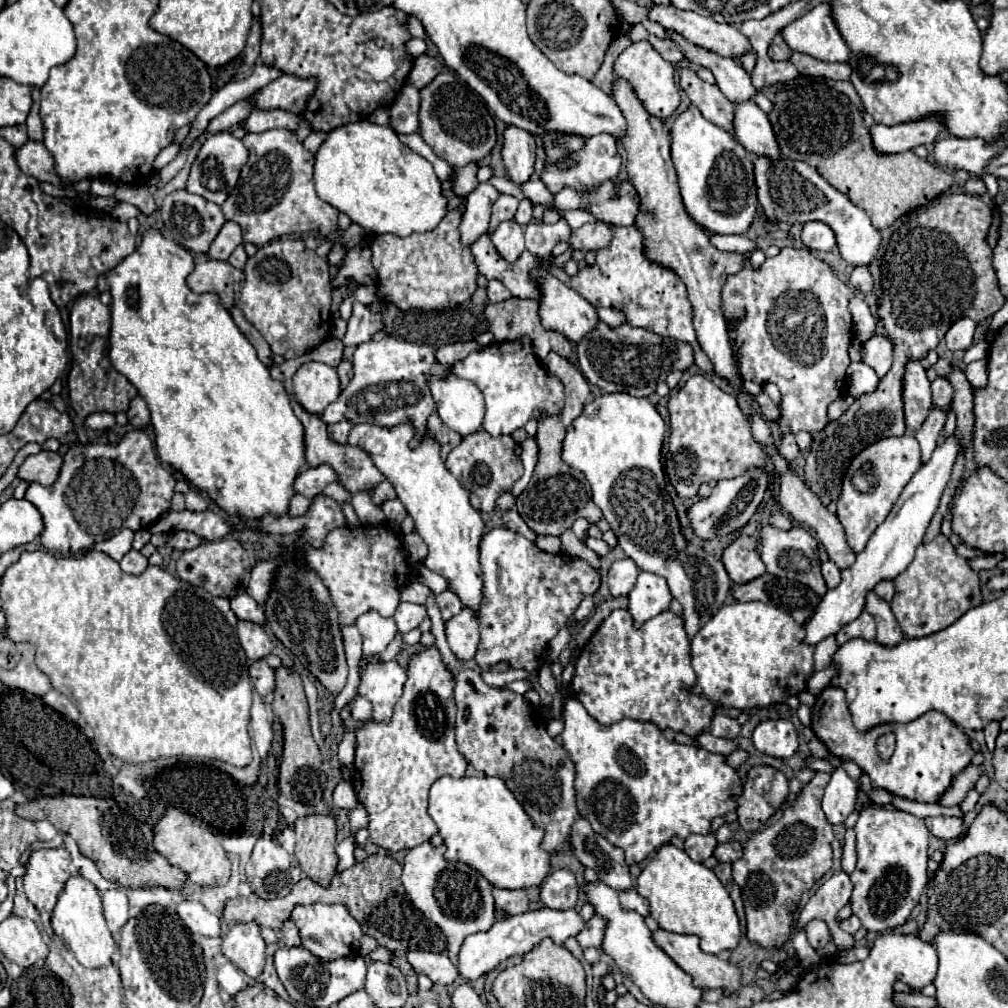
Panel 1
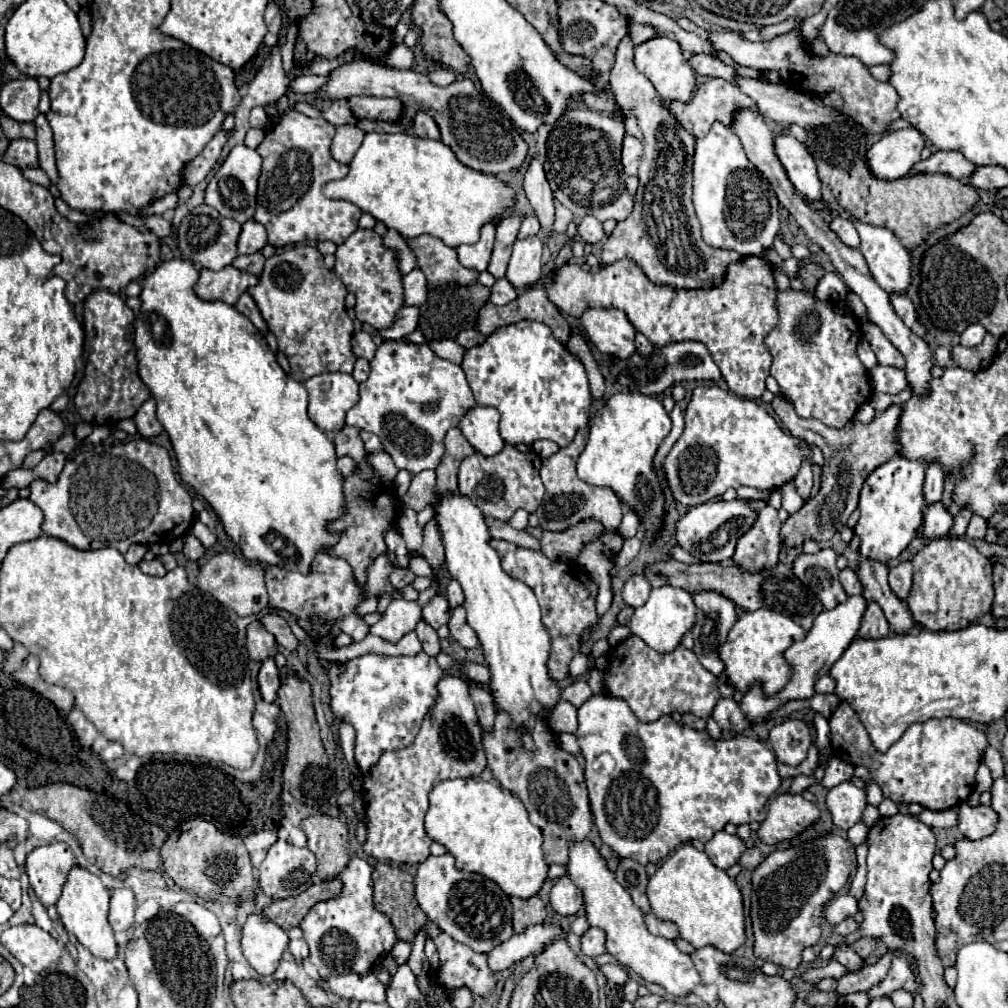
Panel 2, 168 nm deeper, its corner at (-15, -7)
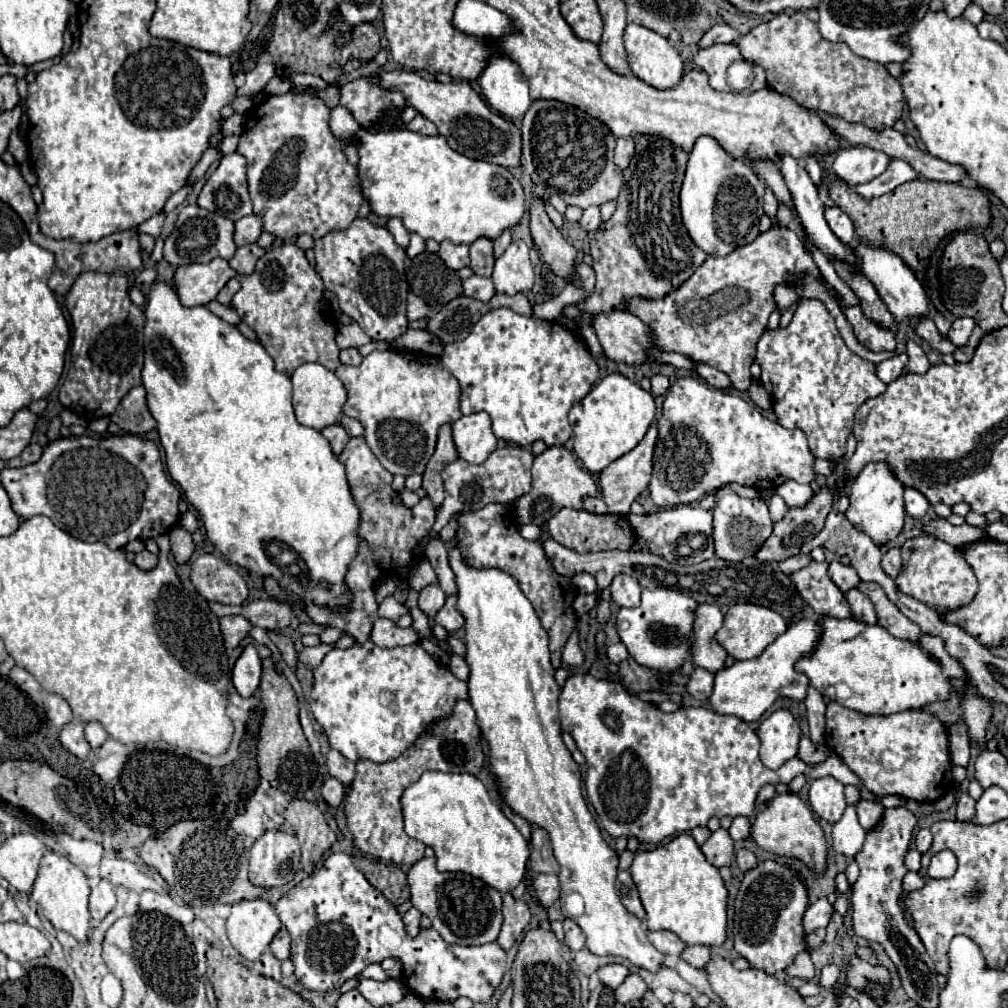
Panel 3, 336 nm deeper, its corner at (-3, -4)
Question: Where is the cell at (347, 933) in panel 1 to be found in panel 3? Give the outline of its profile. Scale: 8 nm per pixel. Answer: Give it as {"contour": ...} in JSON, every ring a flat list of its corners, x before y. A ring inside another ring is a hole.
{"contour":[[344,852,330,854,322,868,288,890,274,910,292,938,294,976,306,990,318,994,340,988,366,966,390,956,402,962,408,988,422,1000,454,1002,466,996,474,1002,488,1002,504,976,506,952,498,942,456,946,444,942,434,928,408,938,396,906,366,880]]}

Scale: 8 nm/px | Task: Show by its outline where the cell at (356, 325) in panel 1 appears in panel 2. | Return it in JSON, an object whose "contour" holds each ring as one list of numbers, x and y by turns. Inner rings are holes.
{"contour":[[402,307,396,313,394,325,388,329,376,329,372,335,382,339,404,339,408,333,412,333,418,325,418,307]]}

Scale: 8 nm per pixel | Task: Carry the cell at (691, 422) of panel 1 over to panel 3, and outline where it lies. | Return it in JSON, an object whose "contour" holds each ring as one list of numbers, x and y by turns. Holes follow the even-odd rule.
{"contour":[[678,378,666,392,662,416,658,418,658,440,654,450,654,472,650,480,650,496,658,506,672,508,678,504,698,502,704,494,714,492,722,484,738,482,756,490,776,490,786,480,810,484,818,478,814,472,814,454,802,430,782,428,778,422,762,416,762,412,734,392,724,392,704,384,698,378]]}

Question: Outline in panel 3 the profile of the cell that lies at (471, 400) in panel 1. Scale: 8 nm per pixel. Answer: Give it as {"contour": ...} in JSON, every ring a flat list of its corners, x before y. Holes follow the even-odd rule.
{"contour":[[476,412,470,416,462,416,452,424,454,442,460,458,470,464,480,464,496,450,496,436,492,434,492,422,486,412]]}

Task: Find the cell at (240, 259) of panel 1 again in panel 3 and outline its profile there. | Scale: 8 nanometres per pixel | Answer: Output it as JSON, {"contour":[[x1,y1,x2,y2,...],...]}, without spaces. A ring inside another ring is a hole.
{"contour":[[248,244,248,246,240,246,234,254,234,258,230,260,230,266,240,274,252,274,254,272,254,264,258,262,258,258,264,256,264,248,260,248,258,244]]}

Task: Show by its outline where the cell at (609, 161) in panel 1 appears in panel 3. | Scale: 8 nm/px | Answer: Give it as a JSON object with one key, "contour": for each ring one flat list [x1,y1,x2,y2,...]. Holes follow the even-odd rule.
{"contour":[[618,138,614,150,614,162,620,170,626,170,634,154,634,138]]}

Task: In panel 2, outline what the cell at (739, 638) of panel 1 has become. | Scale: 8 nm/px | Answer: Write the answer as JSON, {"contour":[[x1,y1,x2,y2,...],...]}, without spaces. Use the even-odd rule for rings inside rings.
{"contour":[[756,609,744,613,736,625,730,629,726,643,720,649,720,661,724,663,724,675,728,683,738,689,742,695,752,689,752,685,760,685,766,697,772,697,788,685,790,665,784,661,784,649,792,645,796,639,804,639,806,631,796,625,790,617,776,613,772,609]]}

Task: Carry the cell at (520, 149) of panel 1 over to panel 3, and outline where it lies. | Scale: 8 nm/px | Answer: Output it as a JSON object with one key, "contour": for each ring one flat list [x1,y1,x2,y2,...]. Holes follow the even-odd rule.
{"contour":[[540,196,532,202,530,208,530,230,534,244,540,250,540,258,546,262,548,270,558,278,572,282,578,252,572,244,568,244,568,240,564,240,564,236,552,224]]}

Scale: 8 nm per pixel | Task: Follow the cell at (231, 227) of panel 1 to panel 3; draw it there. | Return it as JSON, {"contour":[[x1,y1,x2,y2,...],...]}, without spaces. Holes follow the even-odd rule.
{"contour":[[250,214,250,216,244,216,244,218,236,220,236,234,234,234,236,246,254,244,260,238,262,232,264,232,262,218,256,216,256,214]]}

